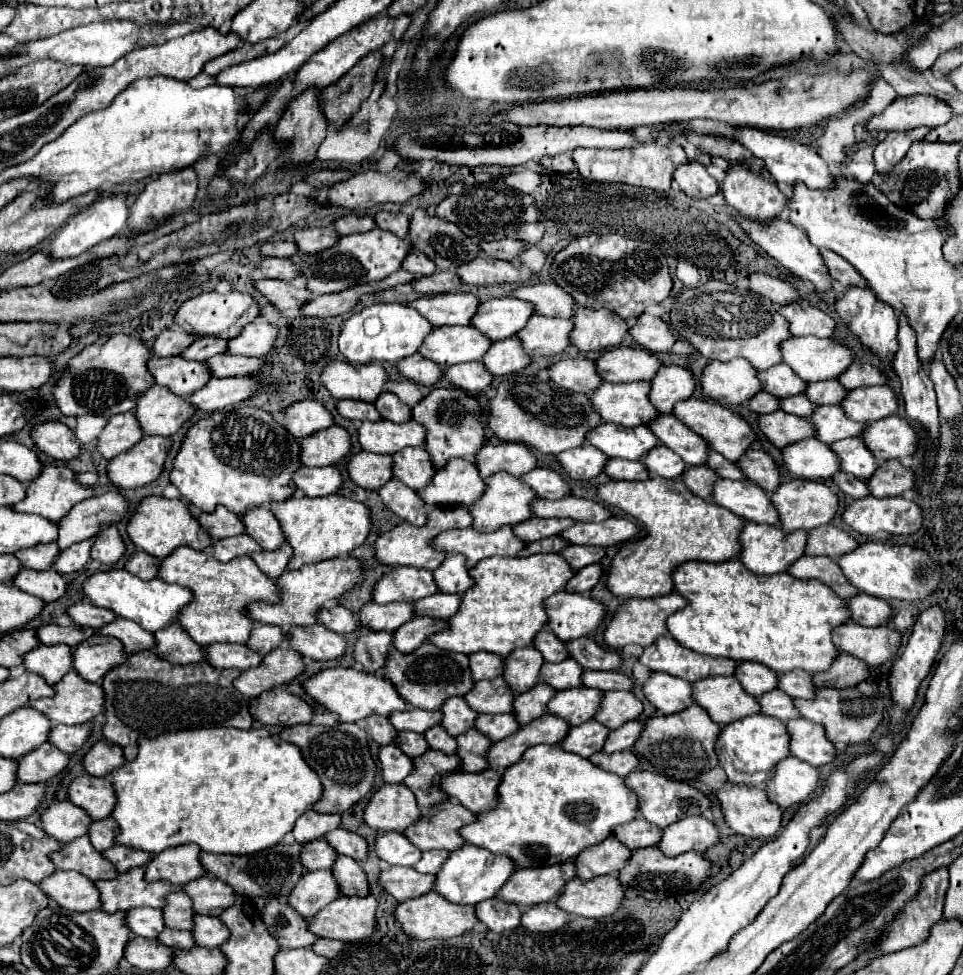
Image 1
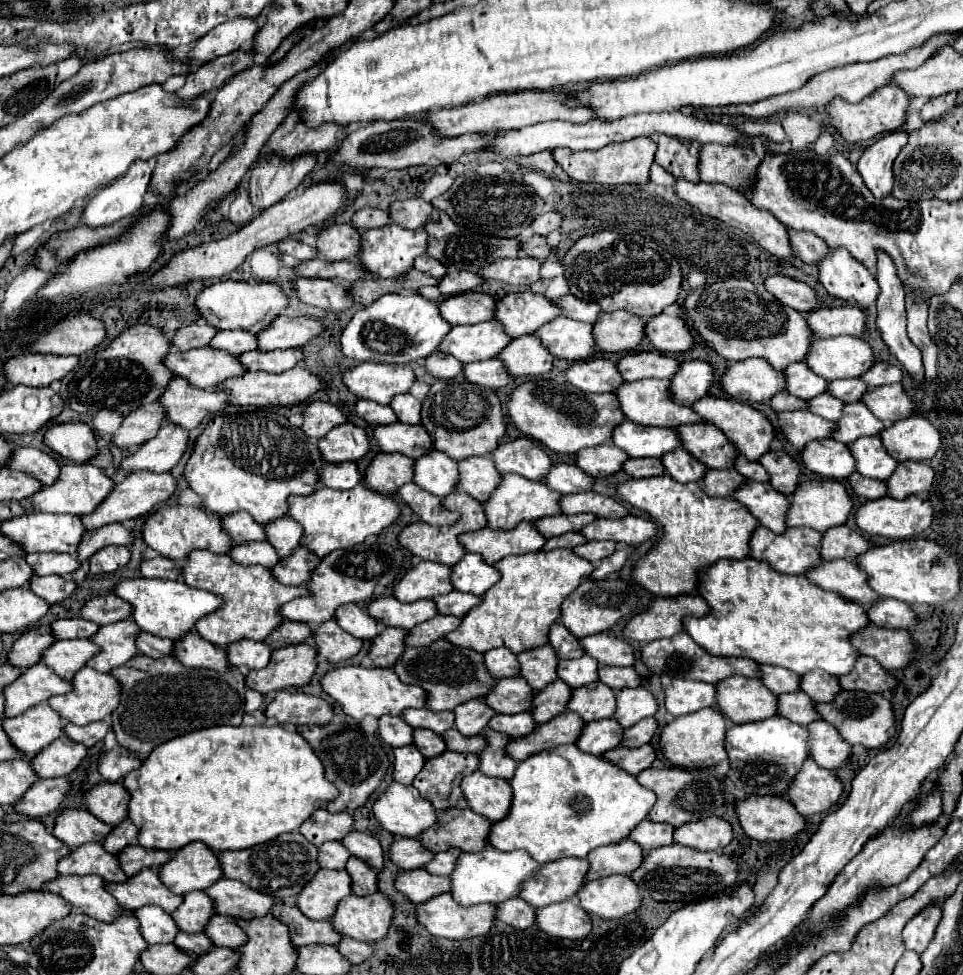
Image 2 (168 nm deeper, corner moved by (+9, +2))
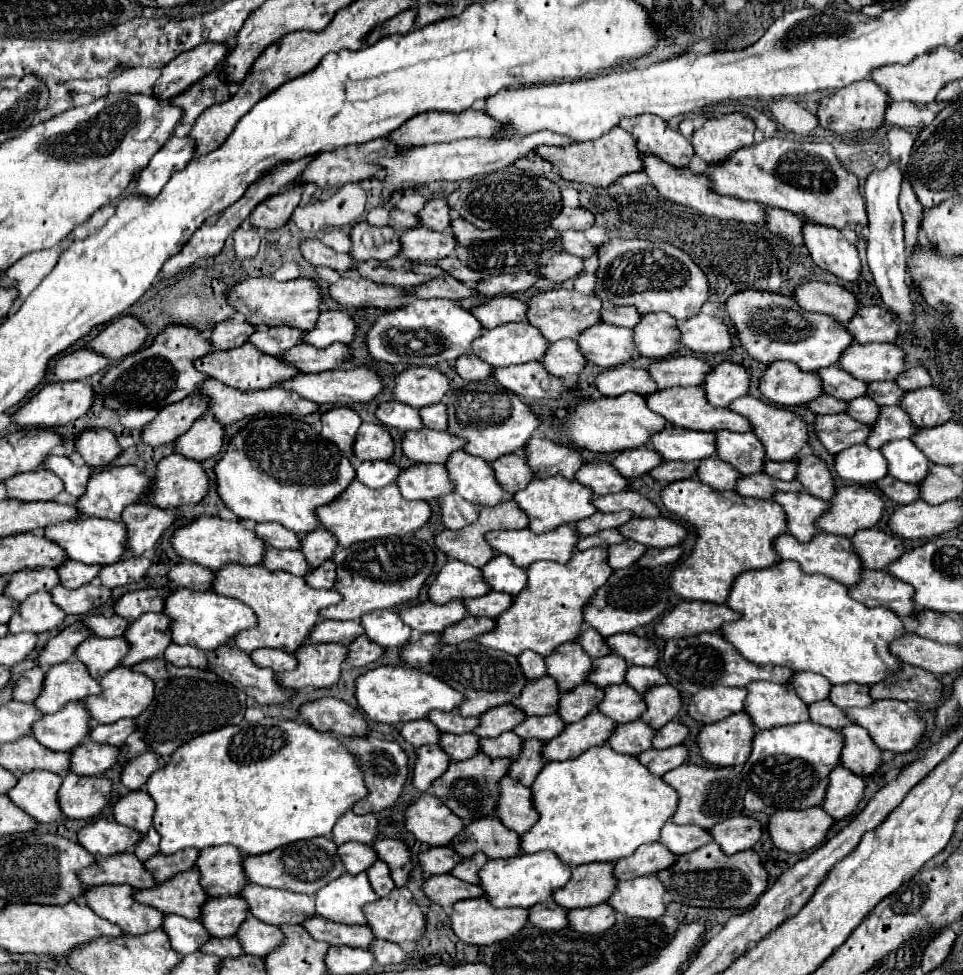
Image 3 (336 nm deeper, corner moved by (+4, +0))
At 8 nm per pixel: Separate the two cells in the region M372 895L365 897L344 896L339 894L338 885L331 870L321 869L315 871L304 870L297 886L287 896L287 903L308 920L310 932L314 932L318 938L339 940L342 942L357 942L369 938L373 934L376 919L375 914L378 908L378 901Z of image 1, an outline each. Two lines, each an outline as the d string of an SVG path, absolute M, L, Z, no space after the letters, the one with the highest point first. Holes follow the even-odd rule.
M304 870L286 901L300 916L309 921L337 897L338 885L331 870Z
M372 895L344 896L328 903L308 921L310 932L318 938L357 942L373 934L378 901Z

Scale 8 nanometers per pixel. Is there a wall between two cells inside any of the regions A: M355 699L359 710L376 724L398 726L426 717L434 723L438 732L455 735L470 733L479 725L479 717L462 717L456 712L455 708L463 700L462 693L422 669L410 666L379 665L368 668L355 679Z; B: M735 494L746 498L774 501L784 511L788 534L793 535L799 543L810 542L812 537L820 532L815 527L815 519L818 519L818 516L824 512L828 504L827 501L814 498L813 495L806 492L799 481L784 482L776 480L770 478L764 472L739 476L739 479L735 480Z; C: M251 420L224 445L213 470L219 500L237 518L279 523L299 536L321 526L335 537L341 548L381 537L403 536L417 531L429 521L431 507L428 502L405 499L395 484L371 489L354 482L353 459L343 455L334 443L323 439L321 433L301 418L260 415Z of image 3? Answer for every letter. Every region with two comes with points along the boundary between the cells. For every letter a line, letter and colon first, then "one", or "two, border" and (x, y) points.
A: two, border (454, 710), (443, 711), (434, 709), (425, 716)
B: two, border (803, 490), (778, 490), (771, 499)
C: two, border (352, 479), (339, 494), (314, 510), (320, 525)

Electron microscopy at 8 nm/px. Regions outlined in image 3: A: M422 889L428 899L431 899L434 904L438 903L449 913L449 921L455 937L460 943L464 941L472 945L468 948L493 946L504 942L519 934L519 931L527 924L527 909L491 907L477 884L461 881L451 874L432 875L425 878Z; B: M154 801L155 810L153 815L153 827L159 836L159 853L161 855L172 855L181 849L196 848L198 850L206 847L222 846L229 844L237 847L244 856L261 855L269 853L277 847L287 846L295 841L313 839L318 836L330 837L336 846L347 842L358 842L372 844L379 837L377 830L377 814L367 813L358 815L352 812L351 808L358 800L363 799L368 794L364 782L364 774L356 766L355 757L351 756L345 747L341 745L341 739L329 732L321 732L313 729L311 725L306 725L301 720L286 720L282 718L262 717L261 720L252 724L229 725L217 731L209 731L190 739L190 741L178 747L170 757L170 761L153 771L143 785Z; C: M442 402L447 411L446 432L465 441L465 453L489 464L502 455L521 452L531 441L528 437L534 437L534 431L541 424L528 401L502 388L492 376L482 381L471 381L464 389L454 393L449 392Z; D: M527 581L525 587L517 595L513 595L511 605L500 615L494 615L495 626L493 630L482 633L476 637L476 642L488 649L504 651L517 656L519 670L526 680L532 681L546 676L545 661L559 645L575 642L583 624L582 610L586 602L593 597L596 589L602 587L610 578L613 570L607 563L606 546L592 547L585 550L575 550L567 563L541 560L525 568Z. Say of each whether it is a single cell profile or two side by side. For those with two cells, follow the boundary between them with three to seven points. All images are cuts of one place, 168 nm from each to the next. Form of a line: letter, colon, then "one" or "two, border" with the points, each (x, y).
A: two, border (482, 896), (458, 900), (452, 906), (449, 913)
B: two, border (350, 810), (347, 810), (333, 824), (330, 836)
C: one
D: two, border (516, 655), (528, 649), (544, 657)

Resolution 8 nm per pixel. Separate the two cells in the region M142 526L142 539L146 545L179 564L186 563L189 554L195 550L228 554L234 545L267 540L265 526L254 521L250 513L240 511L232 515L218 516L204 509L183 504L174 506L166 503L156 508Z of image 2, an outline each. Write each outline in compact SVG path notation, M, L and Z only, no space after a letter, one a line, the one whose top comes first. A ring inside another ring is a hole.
M168 503L156 508L142 528L142 539L149 548L159 552L161 556L179 562L186 563L189 554L195 550L206 550L217 554L228 554L234 547L231 536L224 531L221 522L222 516L210 514L204 509L178 504Z
M240 511L232 515L224 515L221 519L224 531L231 536L234 545L242 545L251 541L267 540L265 526L253 520L250 513Z

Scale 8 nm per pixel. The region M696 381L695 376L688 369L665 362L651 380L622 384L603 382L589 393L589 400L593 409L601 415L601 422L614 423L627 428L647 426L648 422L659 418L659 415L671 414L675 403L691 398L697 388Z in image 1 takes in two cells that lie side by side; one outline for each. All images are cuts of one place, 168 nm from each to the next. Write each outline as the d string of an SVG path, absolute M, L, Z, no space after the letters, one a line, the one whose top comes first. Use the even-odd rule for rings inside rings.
M665 362L658 368L654 378L649 380L649 400L659 415L668 415L673 411L675 403L692 397L696 386L696 378L688 369Z
M649 381L628 383L603 382L589 393L590 404L601 415L601 422L614 423L621 427L647 426L659 418L659 413L650 404Z

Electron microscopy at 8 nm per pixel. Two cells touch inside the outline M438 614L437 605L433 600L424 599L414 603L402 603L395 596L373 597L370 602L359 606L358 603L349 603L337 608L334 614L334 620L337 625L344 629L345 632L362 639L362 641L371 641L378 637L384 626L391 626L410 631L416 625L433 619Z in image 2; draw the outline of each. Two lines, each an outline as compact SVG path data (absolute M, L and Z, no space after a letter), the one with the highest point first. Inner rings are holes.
M395 596L373 597L365 603L369 616L375 617L384 626L410 631L416 625L433 619L438 614L433 600L424 599L414 603L402 603Z
M349 603L337 608L334 620L341 629L362 641L372 642L384 628L375 617L369 616L365 605L359 606L358 603Z

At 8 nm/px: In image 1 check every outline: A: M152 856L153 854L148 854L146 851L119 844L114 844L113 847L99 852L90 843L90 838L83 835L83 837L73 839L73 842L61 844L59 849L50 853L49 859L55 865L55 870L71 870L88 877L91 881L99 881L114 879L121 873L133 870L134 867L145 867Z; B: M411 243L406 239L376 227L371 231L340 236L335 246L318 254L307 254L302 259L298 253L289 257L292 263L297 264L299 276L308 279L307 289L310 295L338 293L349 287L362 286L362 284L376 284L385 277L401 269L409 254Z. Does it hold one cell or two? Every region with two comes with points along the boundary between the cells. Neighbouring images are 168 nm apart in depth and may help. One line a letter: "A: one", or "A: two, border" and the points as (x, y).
A: two, border (101, 852), (110, 862), (119, 873)
B: one

